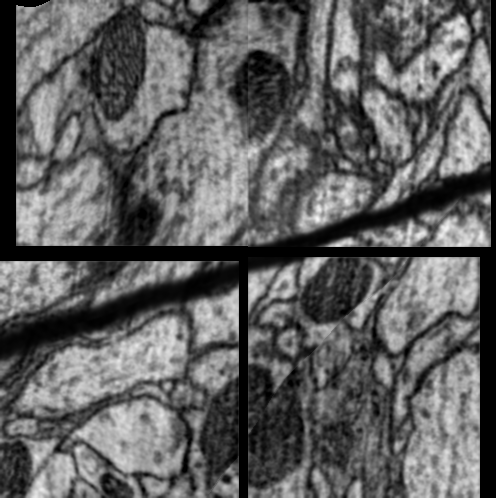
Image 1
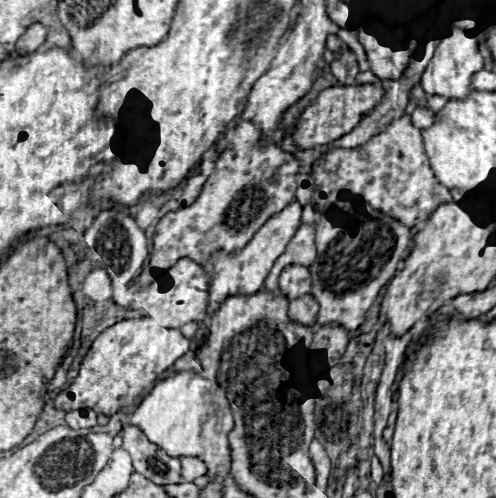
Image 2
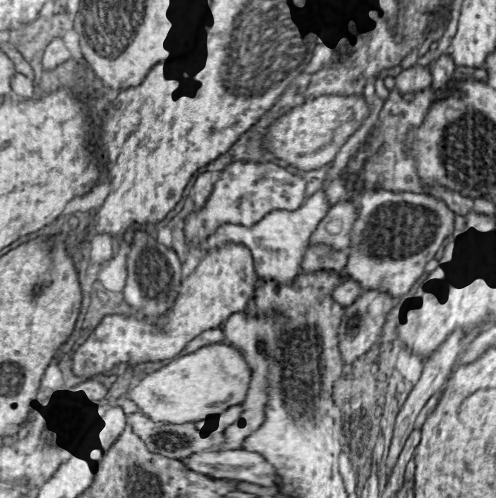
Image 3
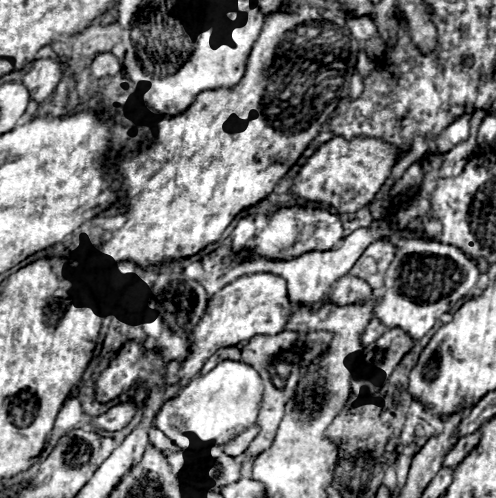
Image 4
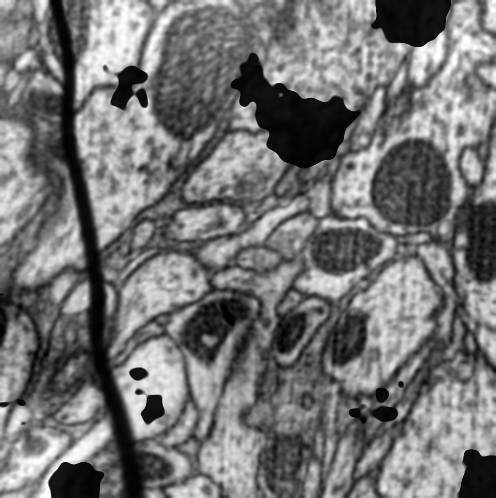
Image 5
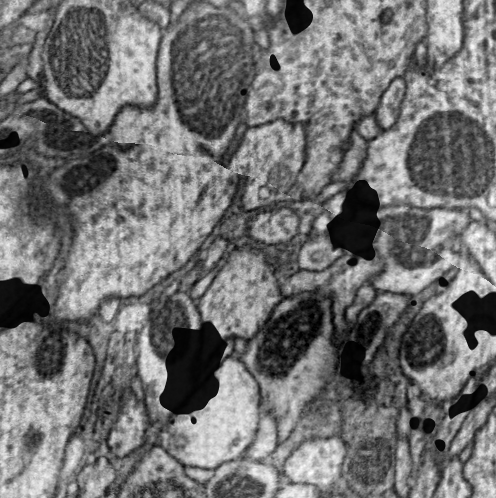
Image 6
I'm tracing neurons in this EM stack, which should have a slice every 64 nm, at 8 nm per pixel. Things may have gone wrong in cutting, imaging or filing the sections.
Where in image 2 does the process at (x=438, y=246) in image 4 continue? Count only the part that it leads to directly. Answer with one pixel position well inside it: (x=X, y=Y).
(x=358, y=253)

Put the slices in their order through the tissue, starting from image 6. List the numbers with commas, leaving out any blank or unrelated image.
6, 5, 4, 3, 1, 2

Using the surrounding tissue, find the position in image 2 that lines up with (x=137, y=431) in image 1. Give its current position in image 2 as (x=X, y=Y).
(x=183, y=407)

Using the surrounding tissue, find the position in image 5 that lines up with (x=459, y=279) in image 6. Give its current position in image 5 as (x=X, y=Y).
(x=384, y=280)

